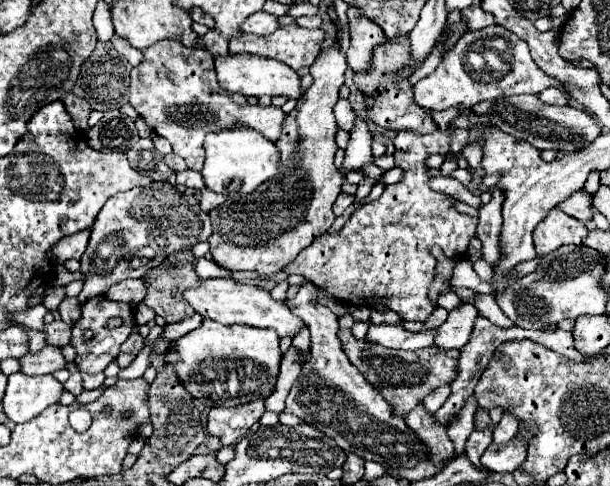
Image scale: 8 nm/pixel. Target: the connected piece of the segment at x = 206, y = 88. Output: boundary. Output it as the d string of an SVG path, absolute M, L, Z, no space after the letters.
M161 40L143 50L143 62L131 70L129 104L159 134L165 136L173 152L181 156L191 170L201 170L205 160L203 140L207 132L247 126L277 142L287 114L275 106L241 104L227 92L221 92L213 66L213 56L201 46L187 48L177 40Z

